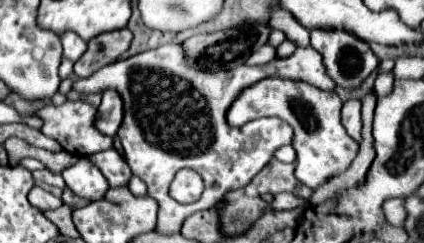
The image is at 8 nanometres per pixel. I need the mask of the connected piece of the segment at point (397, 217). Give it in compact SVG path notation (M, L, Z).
M388 199L388 201L384 203L384 213L386 213L386 219L388 219L390 225L394 225L394 227L404 227L406 209L404 209L402 199Z

